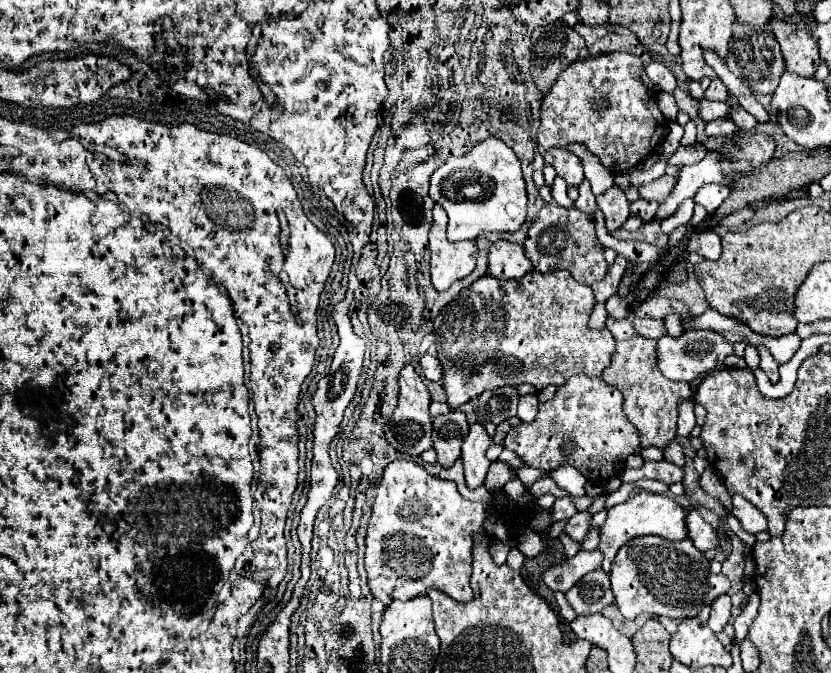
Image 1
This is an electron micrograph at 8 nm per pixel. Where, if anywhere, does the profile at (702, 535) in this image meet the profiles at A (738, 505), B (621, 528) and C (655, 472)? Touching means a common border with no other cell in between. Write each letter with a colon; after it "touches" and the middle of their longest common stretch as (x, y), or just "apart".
A: apart
B: touches (685, 524)
C: apart

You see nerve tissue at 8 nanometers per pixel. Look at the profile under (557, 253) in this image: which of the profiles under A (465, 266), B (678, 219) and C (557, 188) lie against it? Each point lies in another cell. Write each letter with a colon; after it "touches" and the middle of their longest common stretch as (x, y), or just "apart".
A: apart
B: apart
C: touches (561, 205)

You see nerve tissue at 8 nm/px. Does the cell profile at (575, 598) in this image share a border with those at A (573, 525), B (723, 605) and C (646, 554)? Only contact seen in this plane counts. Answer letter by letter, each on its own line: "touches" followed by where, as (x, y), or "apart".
A: apart
B: apart
C: touches (611, 588)

